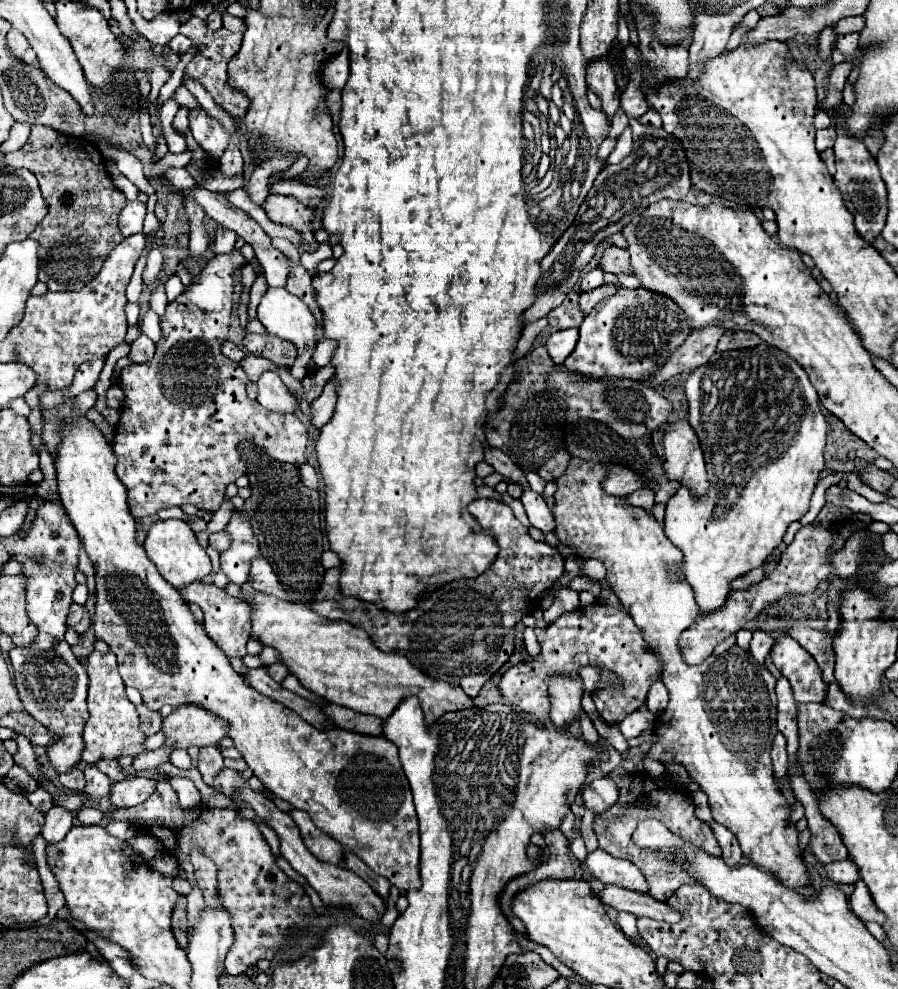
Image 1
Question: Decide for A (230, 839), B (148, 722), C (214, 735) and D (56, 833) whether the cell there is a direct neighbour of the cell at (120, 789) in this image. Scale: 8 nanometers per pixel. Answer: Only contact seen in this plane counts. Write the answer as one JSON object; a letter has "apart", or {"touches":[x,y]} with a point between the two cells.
{"A":{"touches":[139,803]},"B":"apart","C":"apart","D":"apart"}

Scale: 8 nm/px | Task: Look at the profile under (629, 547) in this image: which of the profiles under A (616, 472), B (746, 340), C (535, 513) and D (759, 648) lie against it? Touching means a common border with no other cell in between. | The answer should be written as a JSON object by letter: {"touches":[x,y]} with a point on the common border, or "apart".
{"A":{"touches":[605,491]},"B":"apart","C":{"touches":[553,518]},"D":{"touches":[755,659]}}

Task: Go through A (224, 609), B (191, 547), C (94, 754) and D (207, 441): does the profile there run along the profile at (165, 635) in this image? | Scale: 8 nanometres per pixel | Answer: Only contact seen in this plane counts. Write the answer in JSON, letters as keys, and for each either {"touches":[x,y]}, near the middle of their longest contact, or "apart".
{"A":{"touches":[213,641]},"B":{"touches":[157,569]},"C":{"touches":[118,667]},"D":{"touches":[121,481]}}

